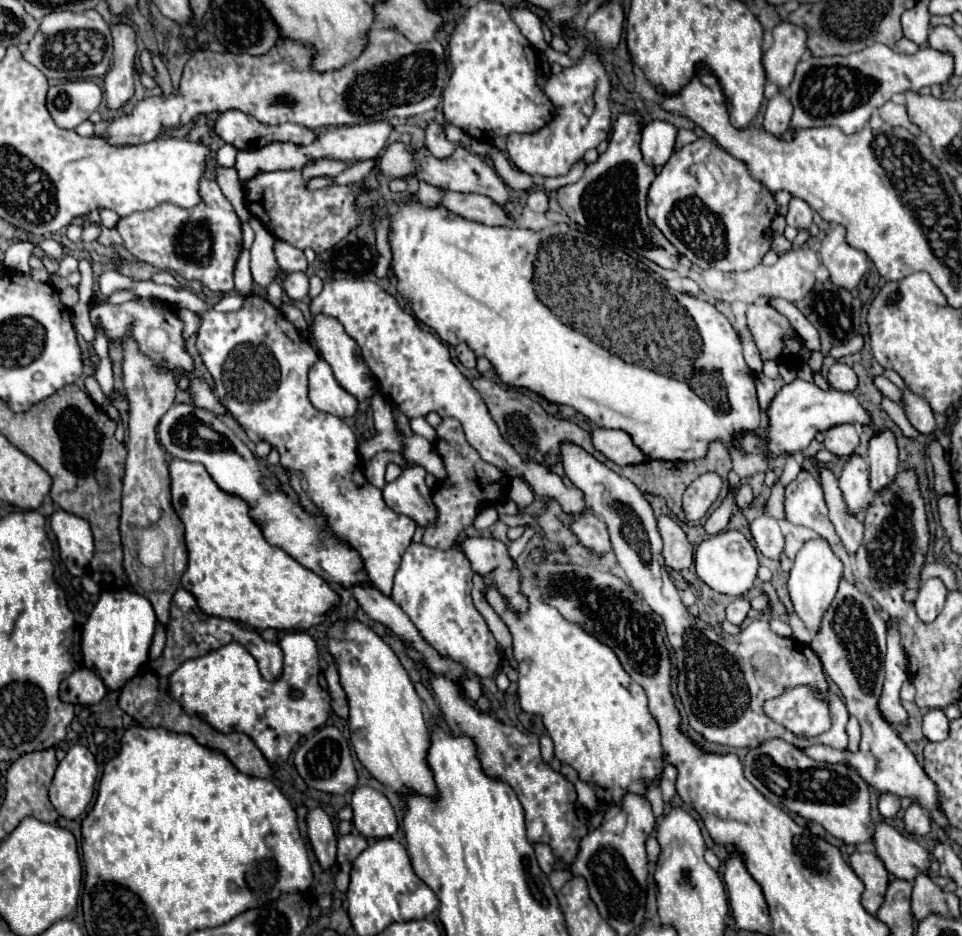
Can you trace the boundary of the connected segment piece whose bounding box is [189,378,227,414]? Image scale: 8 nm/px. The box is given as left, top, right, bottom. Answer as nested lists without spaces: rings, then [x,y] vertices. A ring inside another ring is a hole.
[[[193,378],[191,386],[189,386],[189,394],[191,394],[191,402],[195,406],[211,410],[215,414],[227,414],[227,408],[219,402],[219,398],[215,396],[213,388],[205,382],[205,378]]]

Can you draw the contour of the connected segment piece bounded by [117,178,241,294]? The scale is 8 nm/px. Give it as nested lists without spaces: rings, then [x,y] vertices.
[[[205,178],[201,182],[201,196],[203,200],[195,208],[179,208],[165,202],[145,212],[133,212],[117,222],[117,230],[125,248],[137,260],[179,274],[185,280],[197,280],[211,292],[227,294],[233,290],[231,270],[235,270],[241,254],[241,222],[215,180]]]

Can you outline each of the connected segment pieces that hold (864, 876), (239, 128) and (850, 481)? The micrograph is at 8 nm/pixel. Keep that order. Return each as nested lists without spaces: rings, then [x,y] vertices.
[[[855,852],[849,858],[851,868],[863,880],[863,908],[875,914],[885,900],[885,890],[889,886],[889,872],[885,870],[881,858],[875,852]]]
[[[239,110],[223,112],[215,122],[215,132],[237,150],[257,150],[271,142],[293,142],[299,146],[307,146],[317,140],[317,132],[305,128],[303,124],[285,122],[269,126],[253,120],[253,116],[247,116]]]
[[[853,454],[839,476],[839,488],[843,492],[843,500],[847,504],[847,512],[857,516],[861,510],[869,506],[871,486],[869,486],[869,466],[859,454]]]

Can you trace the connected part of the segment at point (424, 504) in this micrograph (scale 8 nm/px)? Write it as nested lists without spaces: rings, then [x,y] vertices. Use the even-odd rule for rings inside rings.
[[[411,466],[383,488],[383,500],[389,508],[409,516],[419,526],[427,526],[437,516],[431,500],[431,490],[425,484],[425,468]]]

